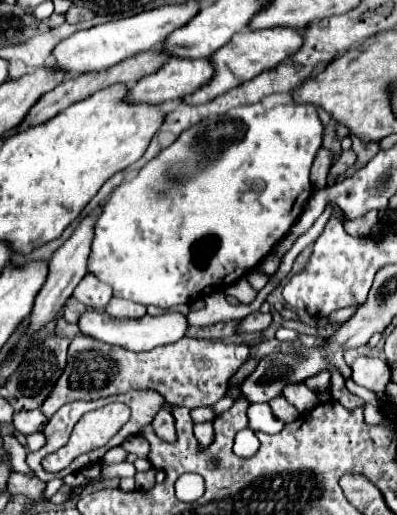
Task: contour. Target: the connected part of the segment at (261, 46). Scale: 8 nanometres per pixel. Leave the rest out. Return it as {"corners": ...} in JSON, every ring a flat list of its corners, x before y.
{"corners":[[245,27,241,33,237,33,237,37,233,37,233,41,229,41,229,45,223,45,217,53,213,53,213,69,217,69,217,73,213,73,213,81,209,81,209,85,201,85,201,89,197,89,193,97,183,97,183,101,189,101,189,105,203,105,205,101,211,101,213,97,219,97,221,93,253,79,261,71,277,67,285,57,293,55,299,47,301,47,301,31,279,27,251,31]]}

